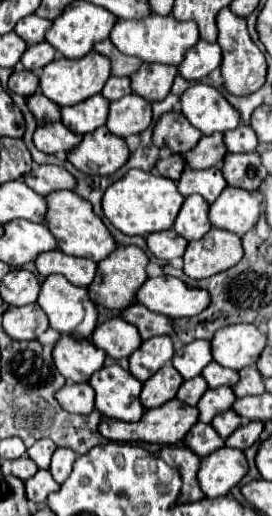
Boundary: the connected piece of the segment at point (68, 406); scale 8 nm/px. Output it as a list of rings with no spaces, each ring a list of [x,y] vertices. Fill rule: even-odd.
[[[68,382],[60,392],[56,392],[56,400],[66,412],[72,414],[90,414],[94,410],[94,392],[90,384],[72,384]]]

